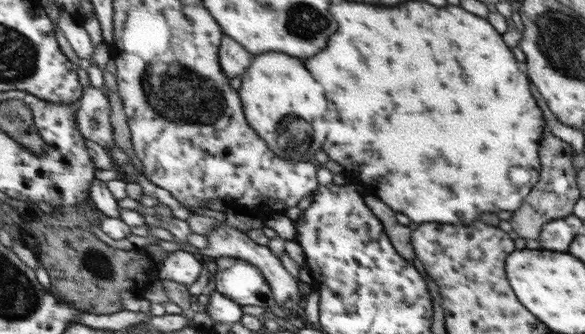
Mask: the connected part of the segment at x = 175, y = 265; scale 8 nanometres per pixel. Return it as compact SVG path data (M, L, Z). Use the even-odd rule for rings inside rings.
M185 246L169 253L169 257L157 268L158 278L162 282L173 280L187 286L193 284L203 271L202 264L196 259L194 251Z

